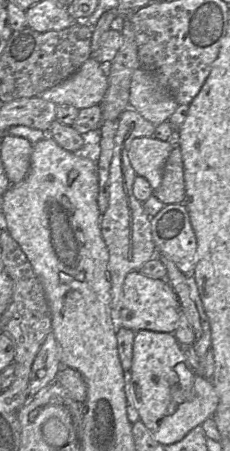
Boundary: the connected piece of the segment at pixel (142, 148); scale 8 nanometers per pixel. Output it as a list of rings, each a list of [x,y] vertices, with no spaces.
[[[139,137],[131,141],[128,158],[137,176],[144,177],[153,190],[163,178],[165,163],[173,147],[168,141],[152,137]]]

